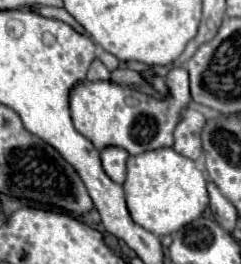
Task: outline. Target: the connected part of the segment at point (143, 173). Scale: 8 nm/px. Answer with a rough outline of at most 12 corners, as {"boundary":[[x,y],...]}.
{"boundary":[[171,147],[131,155],[133,221],[171,235],[209,203],[203,171]]}

